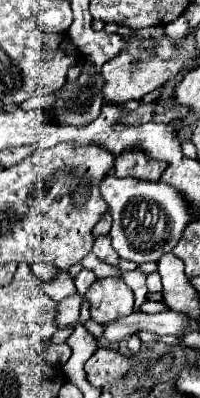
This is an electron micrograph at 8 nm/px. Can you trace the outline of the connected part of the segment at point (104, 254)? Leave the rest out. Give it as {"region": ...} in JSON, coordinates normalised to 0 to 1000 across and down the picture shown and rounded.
{"region":[[[540,590],[490,595],[480,611],[470,611],[470,626],[460,626],[460,631],[480,636],[480,646],[490,646],[510,661],[540,661],[540,666],[570,666],[570,671],[600,661],[600,646],[590,646],[590,636],[570,636]]]}

